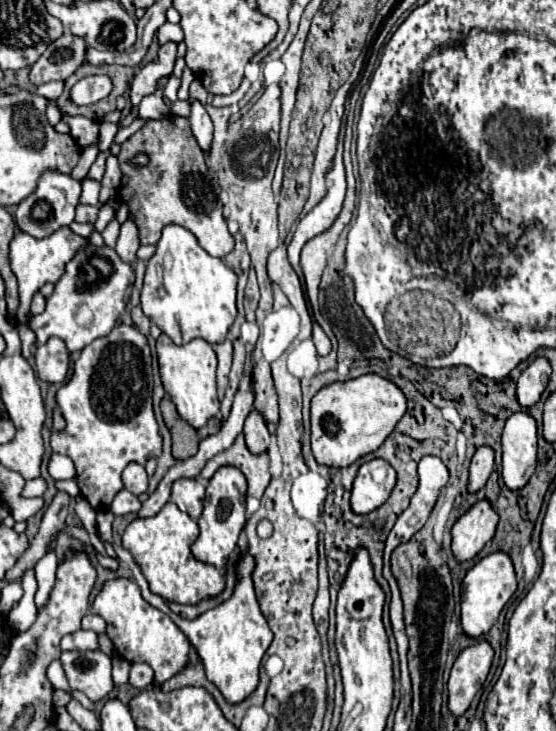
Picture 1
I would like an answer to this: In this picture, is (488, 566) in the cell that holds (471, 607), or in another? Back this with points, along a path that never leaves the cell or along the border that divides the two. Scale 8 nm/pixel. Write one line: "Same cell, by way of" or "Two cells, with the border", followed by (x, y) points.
Same cell, by way of (489, 586)

